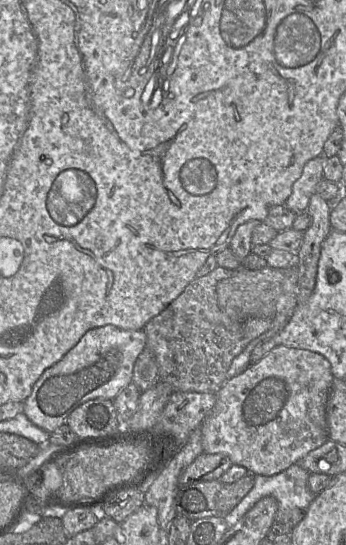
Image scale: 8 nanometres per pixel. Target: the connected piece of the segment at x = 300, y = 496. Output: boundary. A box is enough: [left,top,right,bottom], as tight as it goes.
[223,463,315,527]

